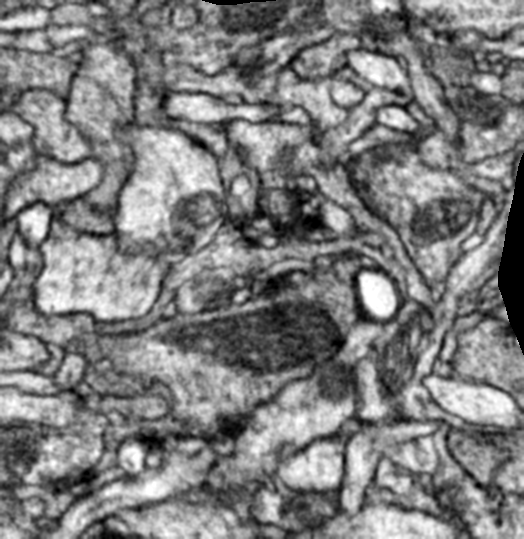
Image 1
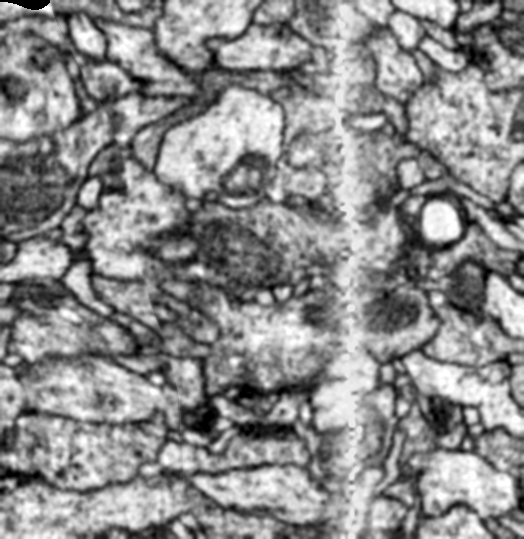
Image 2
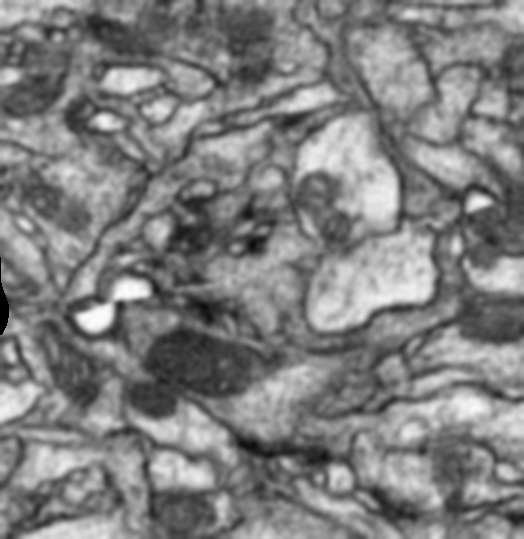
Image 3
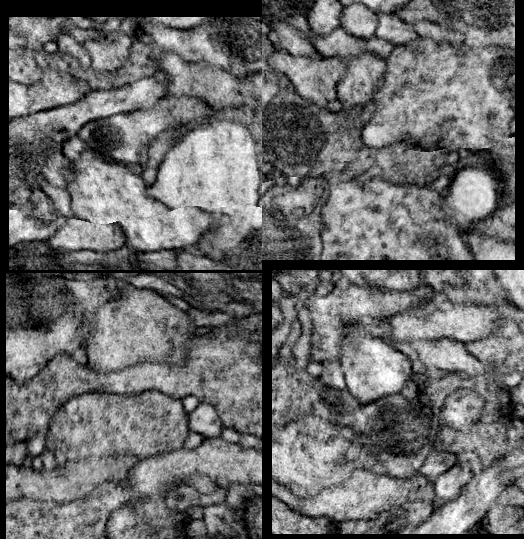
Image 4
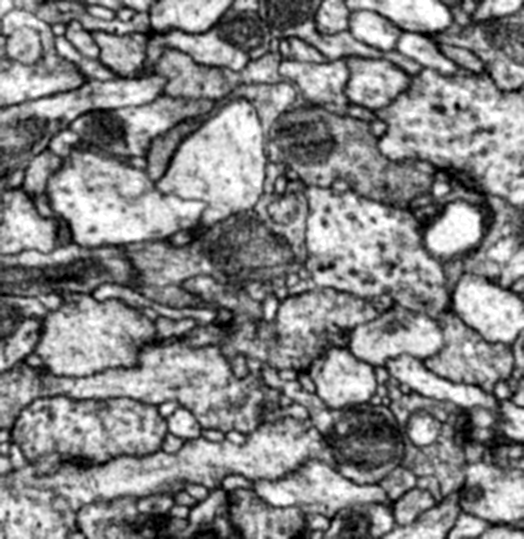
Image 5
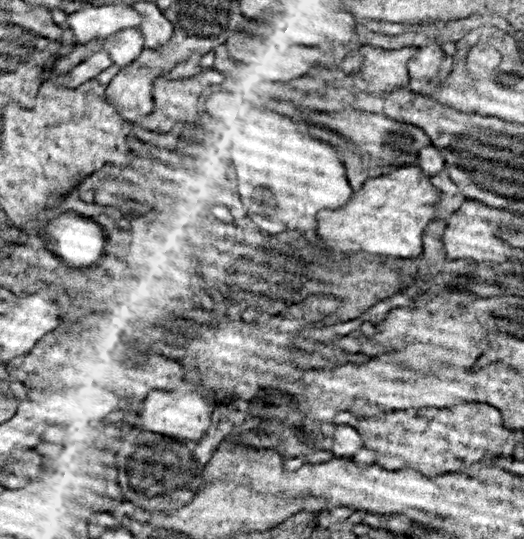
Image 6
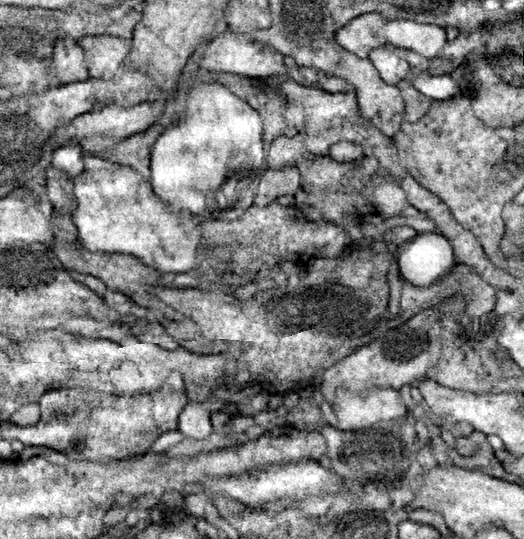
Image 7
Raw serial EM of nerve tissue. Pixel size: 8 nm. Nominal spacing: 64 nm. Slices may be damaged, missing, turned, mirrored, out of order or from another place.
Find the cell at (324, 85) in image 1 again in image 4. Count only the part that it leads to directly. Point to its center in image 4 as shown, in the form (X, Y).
(365, 74)

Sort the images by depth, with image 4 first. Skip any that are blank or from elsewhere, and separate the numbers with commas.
4, 5, 6, 2, 7, 3, 1

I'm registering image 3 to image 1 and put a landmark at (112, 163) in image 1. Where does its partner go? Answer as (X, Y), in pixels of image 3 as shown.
(403, 143)

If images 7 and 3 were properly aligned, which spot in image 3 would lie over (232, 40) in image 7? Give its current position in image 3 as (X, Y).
(322, 81)

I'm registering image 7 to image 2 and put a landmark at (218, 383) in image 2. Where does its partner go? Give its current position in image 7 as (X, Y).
(238, 379)

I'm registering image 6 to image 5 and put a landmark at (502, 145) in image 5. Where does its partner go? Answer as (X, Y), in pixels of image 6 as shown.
(31, 153)

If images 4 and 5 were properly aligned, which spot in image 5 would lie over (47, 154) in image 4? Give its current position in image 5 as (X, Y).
(32, 147)

